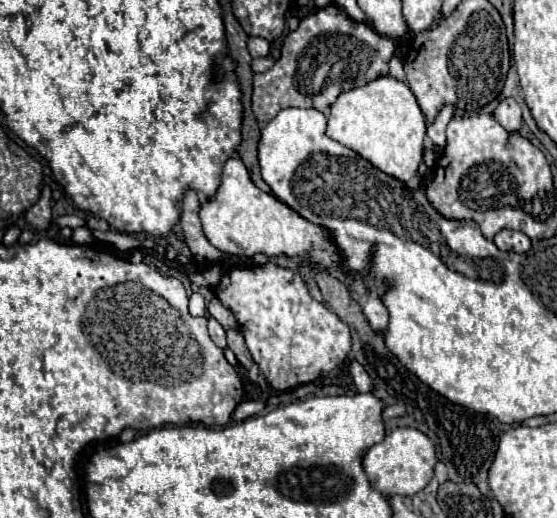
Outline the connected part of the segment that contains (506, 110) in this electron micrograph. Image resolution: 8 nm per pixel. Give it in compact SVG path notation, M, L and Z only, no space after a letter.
M504 99L496 111L494 111L496 121L508 131L508 133L518 133L524 125L522 121L522 109L514 99Z

